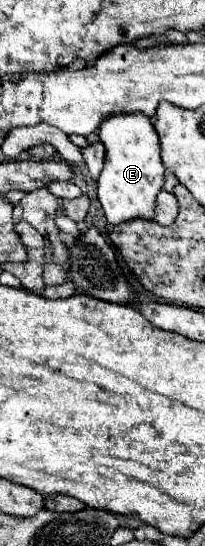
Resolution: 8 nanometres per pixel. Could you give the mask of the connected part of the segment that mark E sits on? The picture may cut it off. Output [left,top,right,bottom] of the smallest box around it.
[97,112,165,224]

